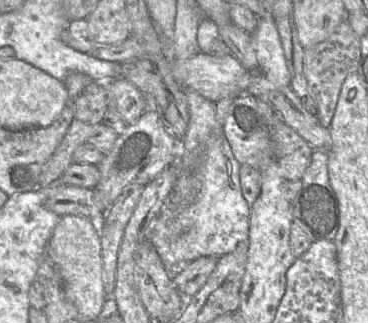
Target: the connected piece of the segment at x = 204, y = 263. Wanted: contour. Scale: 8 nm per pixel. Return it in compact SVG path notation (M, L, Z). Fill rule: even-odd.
M203 256L190 262L172 279L179 293L186 298L195 295L213 273L217 260L216 257Z

